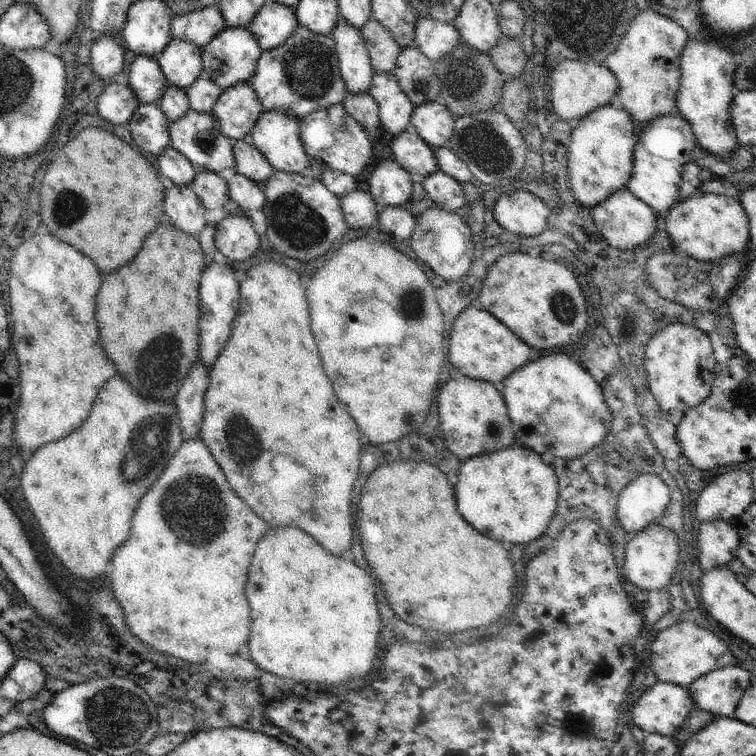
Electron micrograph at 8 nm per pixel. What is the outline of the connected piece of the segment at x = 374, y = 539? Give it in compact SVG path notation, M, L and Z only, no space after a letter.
M408 460L408 462L394 462L394 464L388 464L388 466L380 466L376 468L366 486L362 488L362 498L360 498L360 524L358 524L358 530L360 530L360 540L362 540L362 550L364 550L364 556L370 564L370 568L376 572L378 580L384 584L384 592L386 592L386 598L392 606L392 610L408 624L416 624L424 630L434 630L442 636L464 636L470 628L480 628L480 626L488 626L492 622L496 622L504 610L508 608L512 598L514 598L514 592L512 588L516 586L516 573L514 572L514 566L510 559L510 554L504 550L502 544L498 544L496 540L492 538L486 538L484 534L476 532L456 510L456 496L454 496L455 487L450 486L450 481L446 480L446 476L436 468L436 466L430 466L429 462L416 460Z

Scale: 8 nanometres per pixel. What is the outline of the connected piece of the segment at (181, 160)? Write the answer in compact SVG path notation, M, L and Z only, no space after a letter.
M166 146L157 159L160 164L160 172L166 178L170 178L176 186L189 186L194 182L198 170L174 146Z

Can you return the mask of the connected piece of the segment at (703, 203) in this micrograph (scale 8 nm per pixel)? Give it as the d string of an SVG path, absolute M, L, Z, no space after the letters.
M696 191L690 198L674 205L665 218L665 229L674 250L702 262L716 262L743 251L749 251L748 215L741 201L726 195Z

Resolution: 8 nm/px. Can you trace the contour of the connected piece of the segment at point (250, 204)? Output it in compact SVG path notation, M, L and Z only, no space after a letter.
M237 173L227 181L229 196L242 210L258 210L266 202L264 185L246 178L242 173Z

